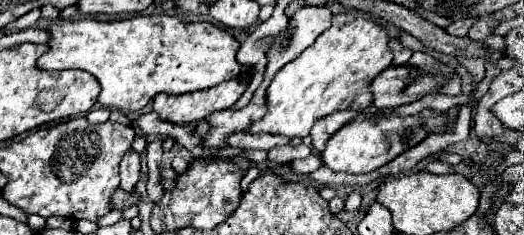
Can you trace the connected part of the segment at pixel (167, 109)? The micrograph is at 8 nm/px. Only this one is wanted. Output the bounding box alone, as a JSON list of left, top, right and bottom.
[154,78,246,124]

